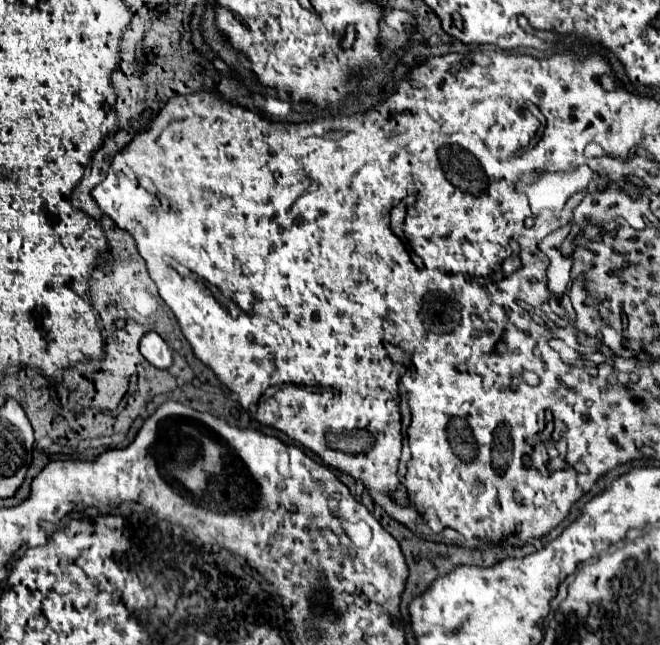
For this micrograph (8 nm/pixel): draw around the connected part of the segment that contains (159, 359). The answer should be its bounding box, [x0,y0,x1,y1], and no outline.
[140,333,172,369]

